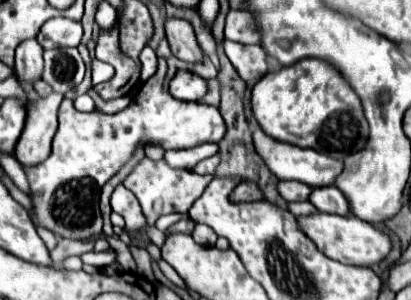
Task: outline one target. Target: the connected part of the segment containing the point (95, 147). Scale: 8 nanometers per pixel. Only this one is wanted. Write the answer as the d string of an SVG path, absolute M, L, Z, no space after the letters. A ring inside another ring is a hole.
M158 60L158 70L152 78L144 82L144 86L138 92L138 100L134 100L126 110L118 114L102 114L102 112L78 112L72 104L72 100L64 98L58 110L58 130L52 140L52 154L48 160L44 160L40 166L26 168L26 176L32 188L32 202L34 202L34 222L50 228L54 234L62 238L88 238L94 234L102 234L102 214L98 208L100 188L120 170L120 166L132 156L134 148L138 144L150 144L158 142L158 146L168 148L194 148L204 142L220 142L226 134L226 124L214 106L206 104L194 104L194 102L182 102L172 98L164 88L166 78L166 60Z

